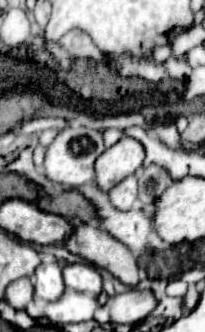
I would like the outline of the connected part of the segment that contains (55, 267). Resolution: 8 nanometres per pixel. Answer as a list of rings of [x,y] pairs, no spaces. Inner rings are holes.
[[[46,260],[42,262],[34,276],[34,296],[42,300],[58,300],[64,292],[64,282],[62,282],[62,268],[56,260]]]

